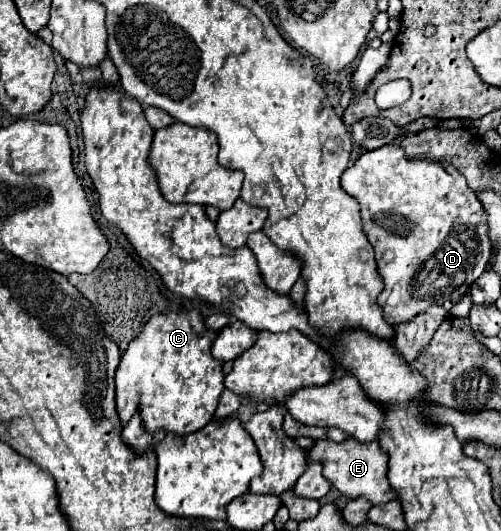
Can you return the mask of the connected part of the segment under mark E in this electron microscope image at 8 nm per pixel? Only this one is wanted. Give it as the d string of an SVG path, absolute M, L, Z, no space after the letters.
M345 438L343 442L315 440L313 446L307 450L307 460L321 462L325 478L347 498L367 498L375 506L395 498L395 492L387 482L387 452L377 440L367 444L355 442L355 438Z

